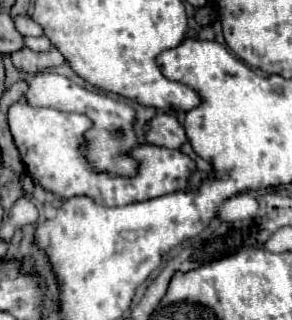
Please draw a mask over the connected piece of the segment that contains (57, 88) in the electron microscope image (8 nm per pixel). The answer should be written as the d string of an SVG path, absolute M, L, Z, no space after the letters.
M35 74L31 80L28 80L28 86L24 97L31 106L55 108L55 110L63 110L63 112L91 116L93 128L85 134L85 138L87 138L87 156L95 164L97 170L103 170L109 174L123 174L123 176L135 174L137 162L131 156L125 156L137 146L137 140L133 134L135 110L131 106L127 106L125 102L119 102L119 100L113 100L107 94L81 88L75 82L71 82L69 78L59 76L59 74Z

